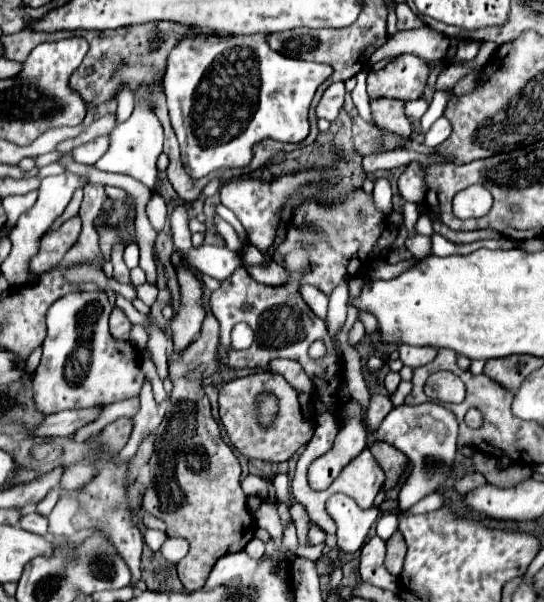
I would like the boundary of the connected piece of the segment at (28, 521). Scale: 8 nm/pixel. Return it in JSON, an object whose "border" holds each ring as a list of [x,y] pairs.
{"border":[[[34,511],[34,515],[26,513],[26,515],[22,515],[20,527],[30,531],[30,533],[36,533],[36,535],[46,535],[48,533],[48,517],[44,517],[36,511]]]}

